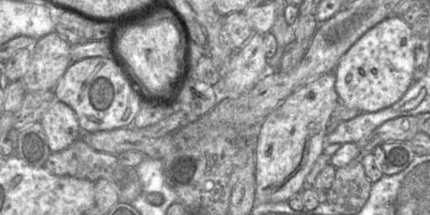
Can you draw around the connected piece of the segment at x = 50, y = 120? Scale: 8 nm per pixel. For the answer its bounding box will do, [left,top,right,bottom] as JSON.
[40,100,83,152]

